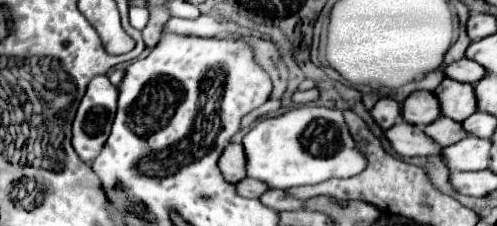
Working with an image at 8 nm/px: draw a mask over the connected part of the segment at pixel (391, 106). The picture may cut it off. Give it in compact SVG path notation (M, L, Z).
M383 97L375 103L375 107L369 111L373 121L381 127L381 129L389 129L399 117L401 117L401 105L389 97Z

